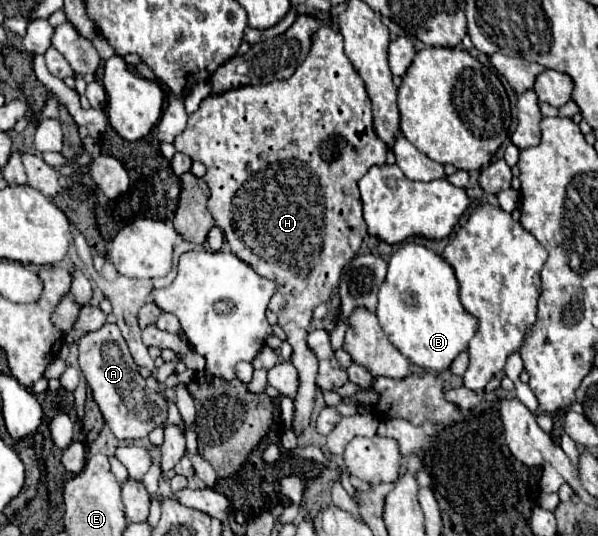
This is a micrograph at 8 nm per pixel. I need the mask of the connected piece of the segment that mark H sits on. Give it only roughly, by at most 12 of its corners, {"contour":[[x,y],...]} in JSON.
{"contour":[[323,25],[287,81],[205,97],[175,137],[231,251],[277,285],[299,373],[367,235],[383,165],[365,85]]}

